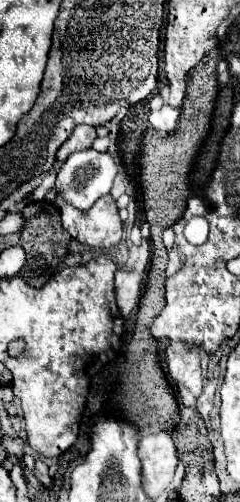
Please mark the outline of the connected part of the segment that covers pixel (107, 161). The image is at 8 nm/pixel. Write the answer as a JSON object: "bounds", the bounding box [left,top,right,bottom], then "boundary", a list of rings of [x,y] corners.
{"bounds":[53,148,117,212],"boundary":[[[93,148],[73,152],[57,172],[57,180],[55,180],[57,196],[55,196],[53,204],[59,210],[63,206],[73,206],[81,212],[87,212],[95,204],[95,200],[99,200],[103,194],[107,194],[111,190],[115,174],[117,174],[117,166],[111,158],[111,154],[101,154],[101,152],[95,152]]]}

